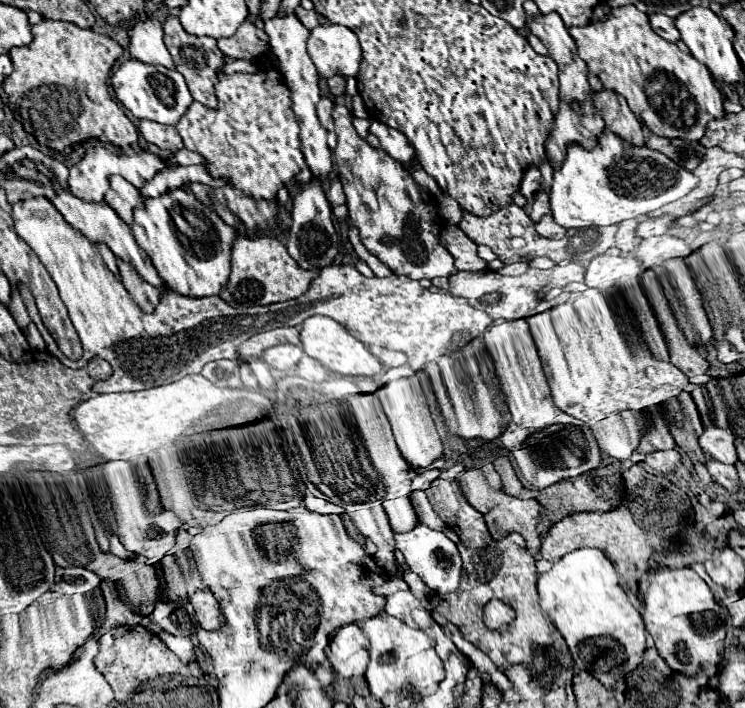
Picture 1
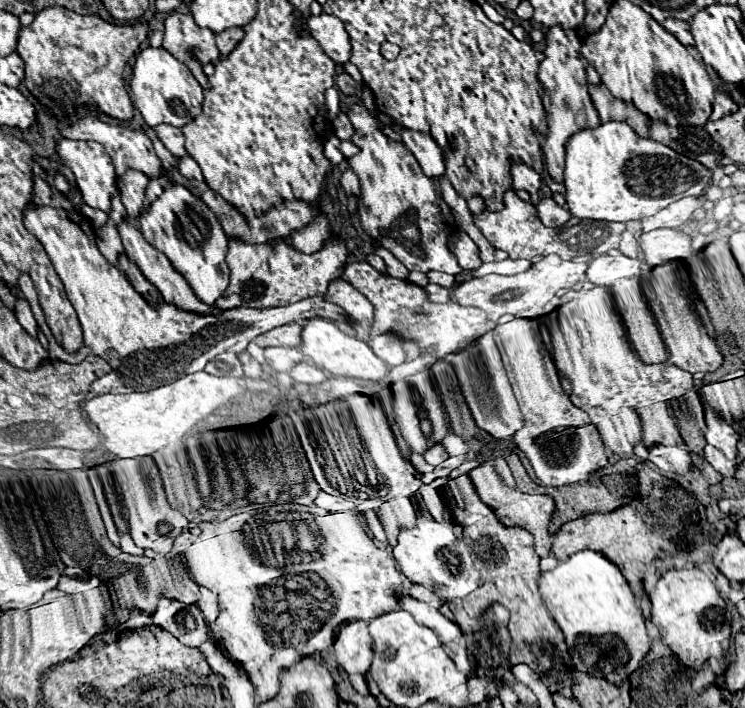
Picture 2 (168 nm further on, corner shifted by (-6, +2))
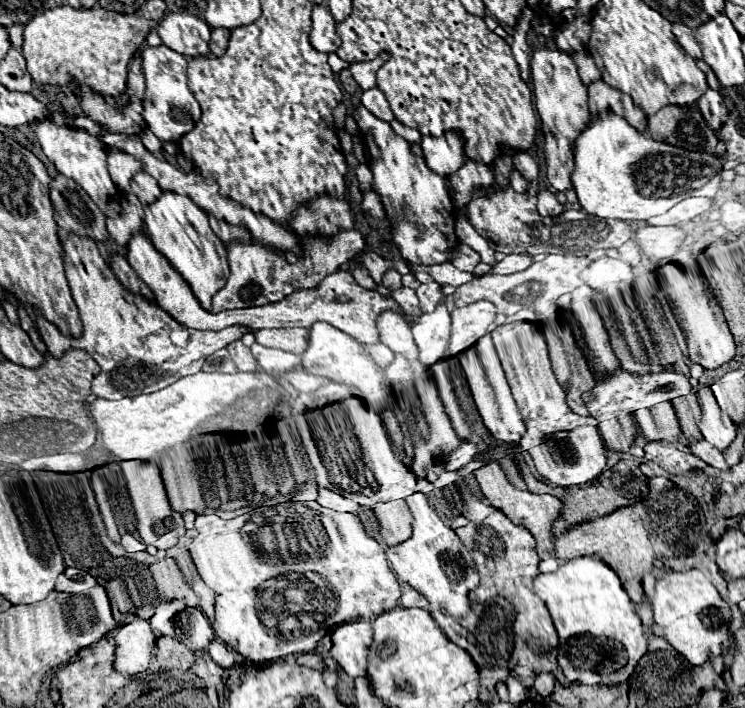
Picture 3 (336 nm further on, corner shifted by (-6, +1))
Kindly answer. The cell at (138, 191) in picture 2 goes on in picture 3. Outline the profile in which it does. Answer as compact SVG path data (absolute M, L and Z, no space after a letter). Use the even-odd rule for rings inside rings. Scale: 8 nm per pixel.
M137 172L131 178L131 192L143 202L143 204L151 204L161 196L161 188L159 184L145 172Z

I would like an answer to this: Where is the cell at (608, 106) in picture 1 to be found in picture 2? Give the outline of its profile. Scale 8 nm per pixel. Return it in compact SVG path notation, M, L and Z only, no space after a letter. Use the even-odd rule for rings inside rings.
M603 83L589 85L589 95L601 121L625 121L631 129L635 129L635 133L639 133L641 137L649 137L649 117L637 111L633 103L623 103L615 99Z

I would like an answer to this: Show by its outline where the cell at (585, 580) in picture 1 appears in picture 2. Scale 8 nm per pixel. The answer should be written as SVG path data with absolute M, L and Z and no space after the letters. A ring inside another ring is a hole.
M579 551L555 569L541 573L539 591L545 607L565 635L573 667L619 685L647 655L651 639L641 609L621 571L597 551Z

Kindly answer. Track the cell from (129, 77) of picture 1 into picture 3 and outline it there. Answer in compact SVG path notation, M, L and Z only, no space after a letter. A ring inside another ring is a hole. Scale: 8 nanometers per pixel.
M157 46L157 48L143 48L139 52L141 58L141 68L145 74L145 98L143 98L143 118L147 122L147 128L163 142L169 140L179 140L183 134L187 134L201 118L201 108L195 96L191 94L187 86L187 60L167 48L167 46Z

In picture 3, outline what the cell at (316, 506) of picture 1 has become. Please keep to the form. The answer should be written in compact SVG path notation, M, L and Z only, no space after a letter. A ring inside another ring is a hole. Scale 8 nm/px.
M319 488L319 498L317 498L317 502L319 502L321 506L325 506L325 508L335 509L339 512L356 513L359 512L359 508L361 508L356 502L334 492L329 492L327 488Z

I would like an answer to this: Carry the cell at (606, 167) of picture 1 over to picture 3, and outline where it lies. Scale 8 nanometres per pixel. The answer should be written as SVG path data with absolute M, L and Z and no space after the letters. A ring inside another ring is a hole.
M589 108L589 111L593 124L575 140L575 168L571 172L573 190L583 212L599 218L645 222L689 196L715 196L721 182L721 158L657 142L637 132L625 118L617 118L611 110L599 112L597 108Z

